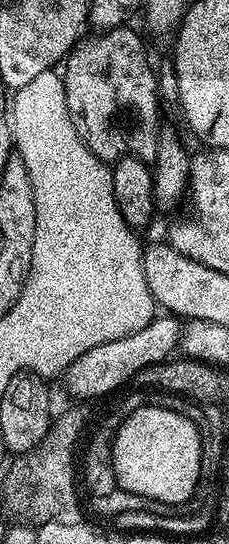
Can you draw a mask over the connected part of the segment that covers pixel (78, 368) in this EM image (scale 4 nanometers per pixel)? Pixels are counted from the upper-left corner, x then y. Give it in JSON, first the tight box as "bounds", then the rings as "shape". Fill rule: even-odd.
{"bounds":[64,314,182,402],"shape":[[[169,314],[155,315],[154,321],[144,330],[131,336],[116,338],[112,342],[104,342],[100,346],[92,346],[72,366],[68,366],[64,373],[66,388],[72,395],[78,396],[79,401],[91,402],[97,396],[106,396],[109,392],[117,390],[121,384],[126,384],[135,379],[140,370],[153,369],[164,360],[169,360],[175,355],[182,338],[182,324],[179,317]]]}

